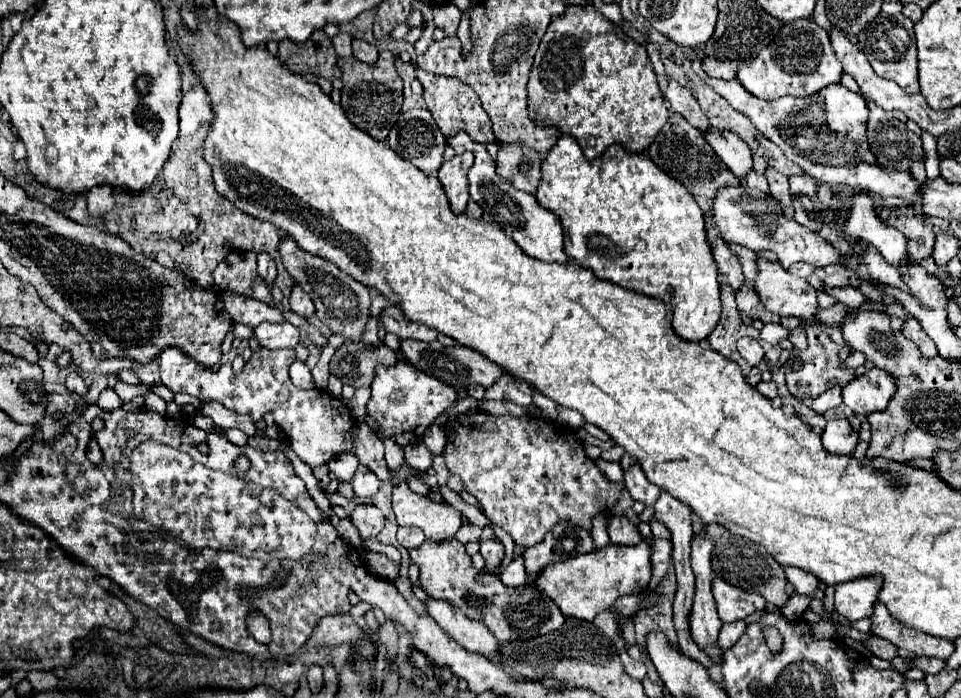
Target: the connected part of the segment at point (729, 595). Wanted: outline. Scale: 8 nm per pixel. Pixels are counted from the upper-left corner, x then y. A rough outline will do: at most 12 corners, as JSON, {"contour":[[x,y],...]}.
{"contour":[[713,576],[721,622],[763,610],[765,598]]}

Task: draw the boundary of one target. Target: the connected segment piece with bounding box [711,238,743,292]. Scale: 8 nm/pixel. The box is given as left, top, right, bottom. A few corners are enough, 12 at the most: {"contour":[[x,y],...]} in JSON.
{"contour":[[721,238],[711,242],[713,260],[737,292],[743,272],[737,256]]}

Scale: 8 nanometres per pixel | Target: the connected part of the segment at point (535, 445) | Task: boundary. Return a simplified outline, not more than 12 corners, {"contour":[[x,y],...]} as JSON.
{"contour":[[463,414],[443,456],[525,548],[623,490],[565,426]]}

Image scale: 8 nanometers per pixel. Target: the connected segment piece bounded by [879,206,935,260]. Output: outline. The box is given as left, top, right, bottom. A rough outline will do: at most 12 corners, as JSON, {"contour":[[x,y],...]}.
{"contour":[[909,206],[879,208],[907,238],[913,260],[929,258],[935,234]]}

